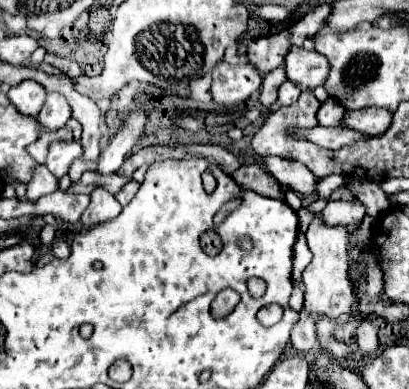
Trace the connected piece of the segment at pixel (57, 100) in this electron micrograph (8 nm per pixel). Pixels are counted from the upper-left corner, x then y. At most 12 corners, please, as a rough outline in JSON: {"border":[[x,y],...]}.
{"border":[[48,94],[38,114],[42,130],[64,128],[70,118],[62,94]]}

